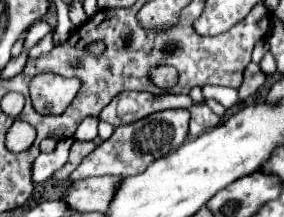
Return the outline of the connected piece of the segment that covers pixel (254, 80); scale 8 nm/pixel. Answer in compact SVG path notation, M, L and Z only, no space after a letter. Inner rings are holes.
M248 63L248 67L244 69L244 81L242 81L240 89L238 89L240 101L244 101L244 99L248 99L250 95L254 95L254 93L264 85L264 81L266 81L266 77L262 75L260 67L258 67L256 63Z

